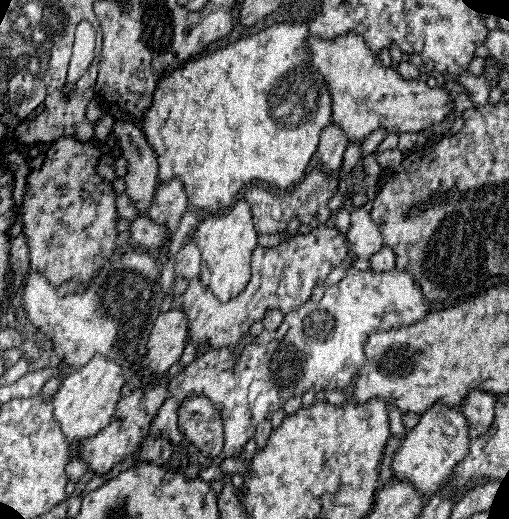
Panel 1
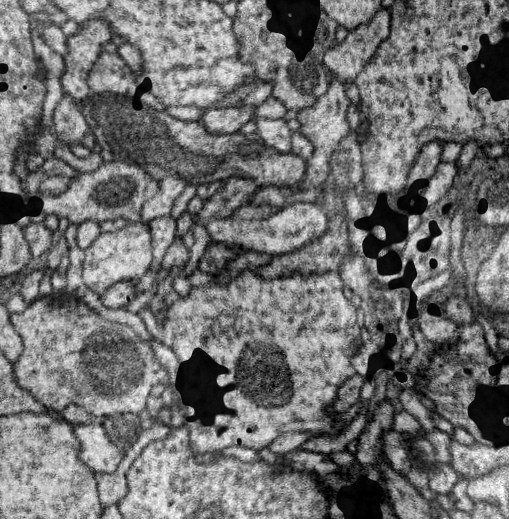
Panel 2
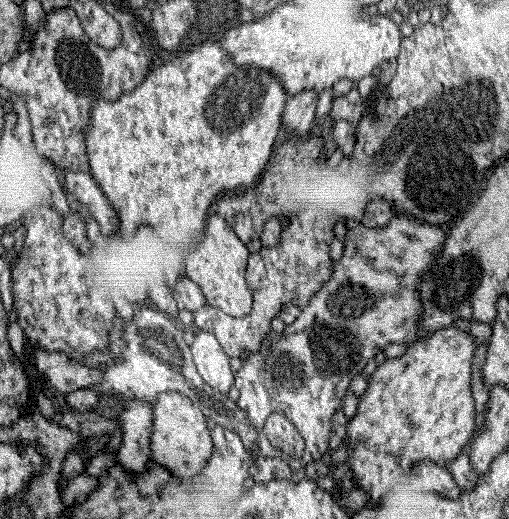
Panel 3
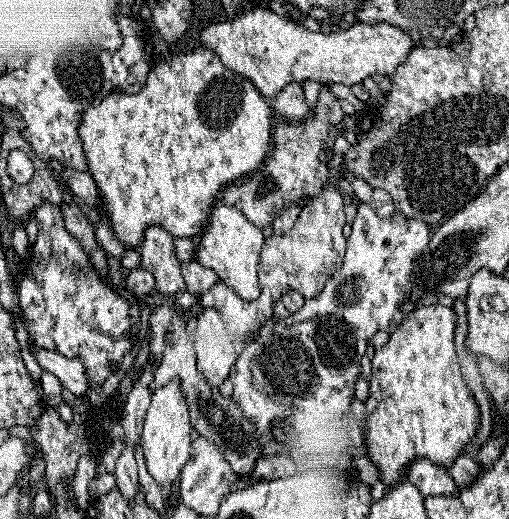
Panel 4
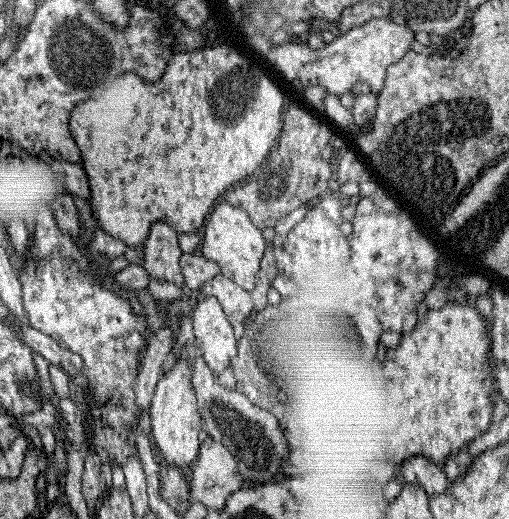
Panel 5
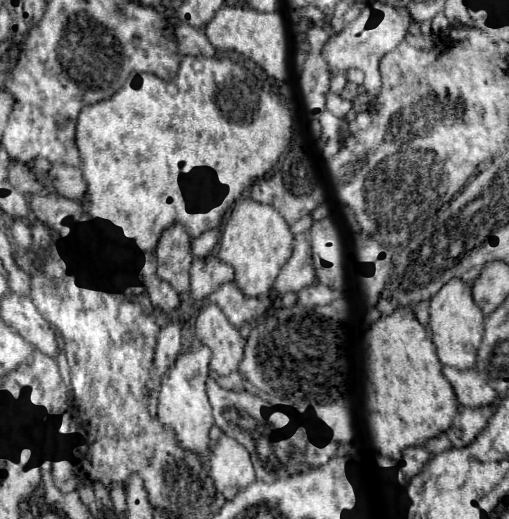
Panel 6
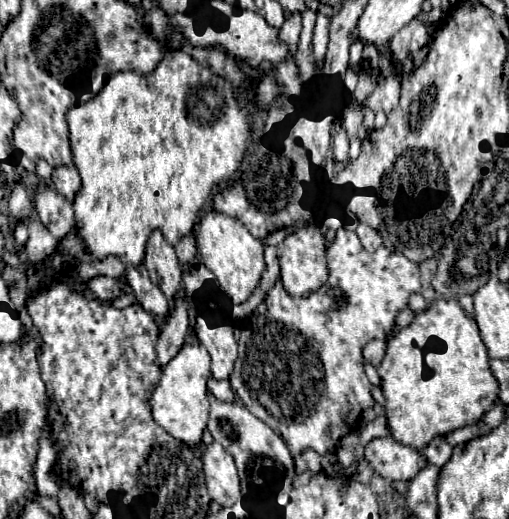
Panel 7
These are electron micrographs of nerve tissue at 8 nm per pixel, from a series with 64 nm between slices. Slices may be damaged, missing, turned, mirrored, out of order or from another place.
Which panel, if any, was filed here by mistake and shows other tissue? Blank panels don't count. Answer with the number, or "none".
2

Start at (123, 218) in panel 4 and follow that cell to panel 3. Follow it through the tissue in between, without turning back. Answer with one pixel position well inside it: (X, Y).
(156, 158)

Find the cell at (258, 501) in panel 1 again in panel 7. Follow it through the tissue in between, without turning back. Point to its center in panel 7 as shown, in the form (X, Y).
(439, 383)

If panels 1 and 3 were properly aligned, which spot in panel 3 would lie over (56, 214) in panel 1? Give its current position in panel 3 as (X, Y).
(52, 298)

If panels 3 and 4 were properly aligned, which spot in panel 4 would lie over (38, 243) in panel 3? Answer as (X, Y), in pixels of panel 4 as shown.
(48, 249)

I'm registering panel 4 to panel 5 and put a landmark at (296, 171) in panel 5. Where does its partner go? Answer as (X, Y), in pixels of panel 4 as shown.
(294, 166)

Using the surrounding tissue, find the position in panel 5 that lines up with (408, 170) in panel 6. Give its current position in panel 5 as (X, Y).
(413, 177)

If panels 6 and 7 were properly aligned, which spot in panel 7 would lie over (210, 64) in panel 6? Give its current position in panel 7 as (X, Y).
(189, 59)

